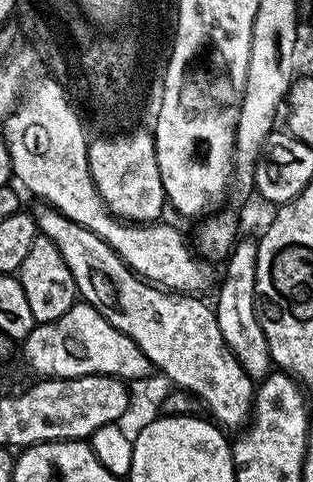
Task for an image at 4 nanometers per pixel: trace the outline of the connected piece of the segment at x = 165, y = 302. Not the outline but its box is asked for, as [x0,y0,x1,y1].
[34,203,254,430]

